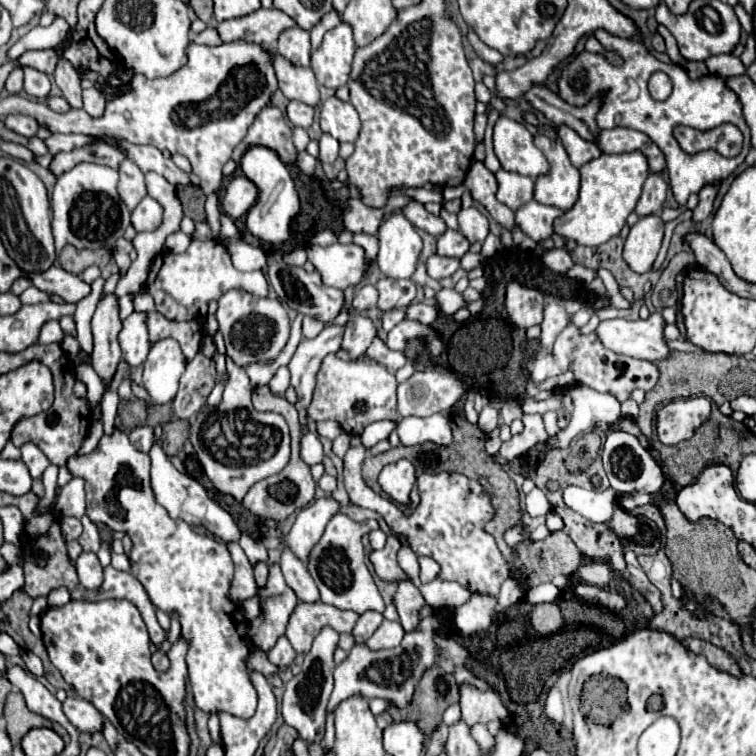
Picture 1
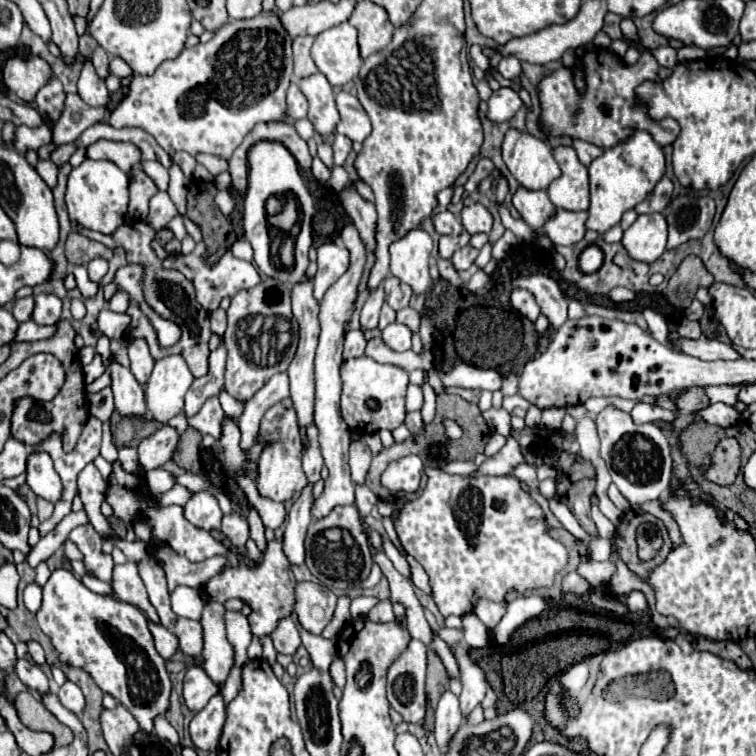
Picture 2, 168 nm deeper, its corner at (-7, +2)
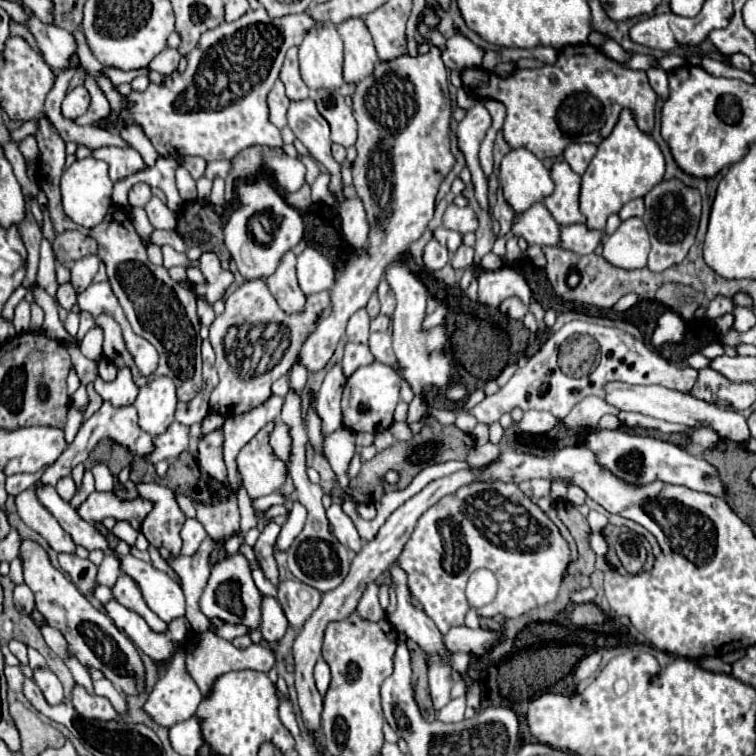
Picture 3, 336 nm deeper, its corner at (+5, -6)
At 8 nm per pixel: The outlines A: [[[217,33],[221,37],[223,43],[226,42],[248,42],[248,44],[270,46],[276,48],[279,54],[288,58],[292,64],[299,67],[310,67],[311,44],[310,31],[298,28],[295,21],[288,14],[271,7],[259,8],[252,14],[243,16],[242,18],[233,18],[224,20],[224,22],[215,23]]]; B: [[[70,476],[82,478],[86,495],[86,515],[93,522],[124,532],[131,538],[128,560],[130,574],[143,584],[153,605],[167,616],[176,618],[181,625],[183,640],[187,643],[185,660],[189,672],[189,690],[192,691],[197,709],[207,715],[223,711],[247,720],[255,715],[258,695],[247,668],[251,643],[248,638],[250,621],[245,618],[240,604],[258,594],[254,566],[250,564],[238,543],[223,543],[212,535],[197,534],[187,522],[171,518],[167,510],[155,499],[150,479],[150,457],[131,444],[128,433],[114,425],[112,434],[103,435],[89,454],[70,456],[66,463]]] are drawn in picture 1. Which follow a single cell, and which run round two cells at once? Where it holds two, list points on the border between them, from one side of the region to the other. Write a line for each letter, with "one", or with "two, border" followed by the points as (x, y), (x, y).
A: two, border (296, 25), (287, 27), (277, 36), (275, 47)
B: two, border (226, 543), (233, 563), (233, 576), (228, 593), (239, 605)

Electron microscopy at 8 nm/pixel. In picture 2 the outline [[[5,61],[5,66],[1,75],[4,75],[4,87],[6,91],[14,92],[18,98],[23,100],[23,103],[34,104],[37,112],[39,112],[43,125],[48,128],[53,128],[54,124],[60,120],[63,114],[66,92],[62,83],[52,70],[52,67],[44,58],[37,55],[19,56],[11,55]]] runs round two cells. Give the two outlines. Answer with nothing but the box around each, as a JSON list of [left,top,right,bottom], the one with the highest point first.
[[1,55,55,104],[34,77,66,129]]

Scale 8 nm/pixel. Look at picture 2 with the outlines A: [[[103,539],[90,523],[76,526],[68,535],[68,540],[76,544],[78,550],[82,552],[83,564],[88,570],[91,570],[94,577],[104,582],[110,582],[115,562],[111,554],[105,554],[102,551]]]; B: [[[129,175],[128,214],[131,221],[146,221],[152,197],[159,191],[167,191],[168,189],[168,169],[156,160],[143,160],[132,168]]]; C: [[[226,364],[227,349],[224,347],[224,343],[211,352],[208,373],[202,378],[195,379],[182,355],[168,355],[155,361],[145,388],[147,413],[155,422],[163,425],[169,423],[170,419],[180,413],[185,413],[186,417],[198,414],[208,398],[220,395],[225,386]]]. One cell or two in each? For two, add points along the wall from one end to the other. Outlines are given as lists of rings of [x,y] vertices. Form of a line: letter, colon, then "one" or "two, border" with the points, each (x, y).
A: one
B: two, border (139, 165), (152, 180), (158, 191)
C: two, border (194, 378), (184, 395), (184, 412)

